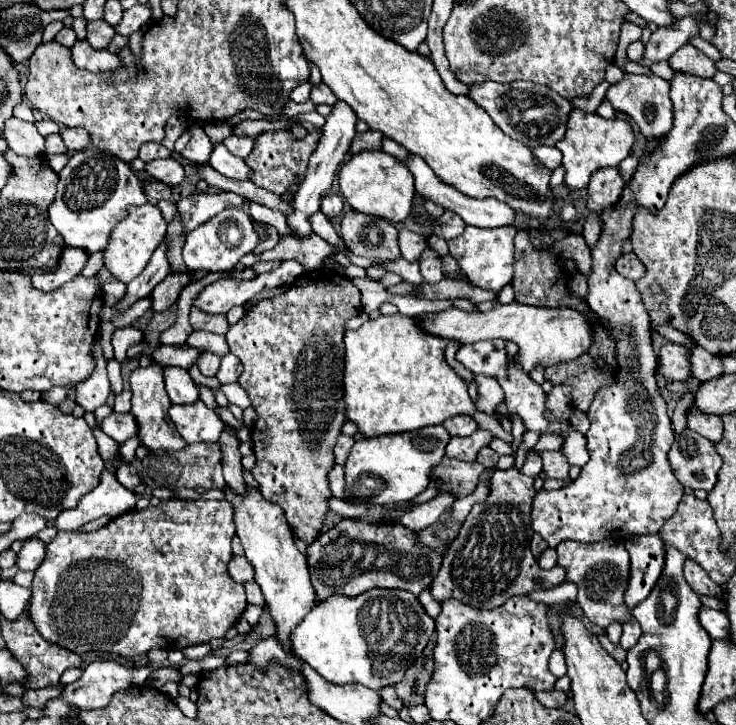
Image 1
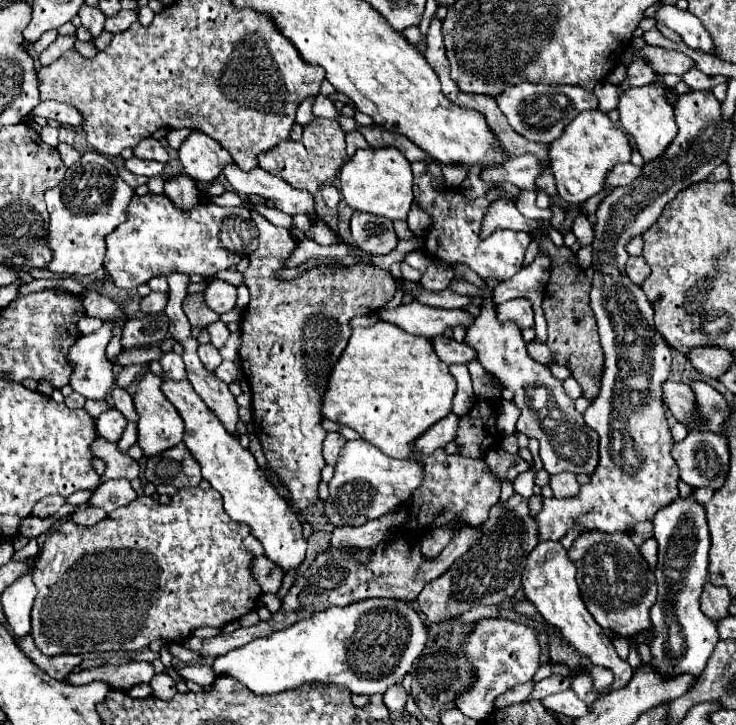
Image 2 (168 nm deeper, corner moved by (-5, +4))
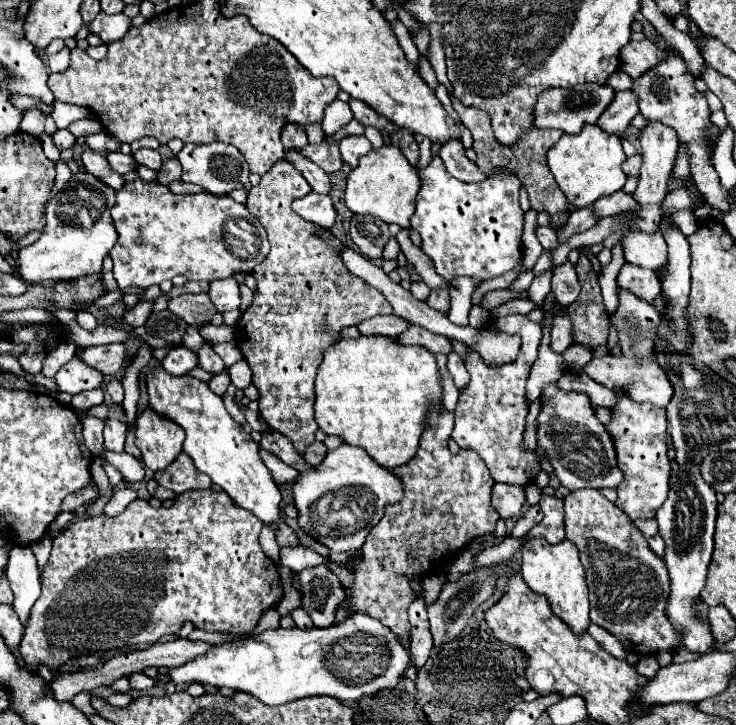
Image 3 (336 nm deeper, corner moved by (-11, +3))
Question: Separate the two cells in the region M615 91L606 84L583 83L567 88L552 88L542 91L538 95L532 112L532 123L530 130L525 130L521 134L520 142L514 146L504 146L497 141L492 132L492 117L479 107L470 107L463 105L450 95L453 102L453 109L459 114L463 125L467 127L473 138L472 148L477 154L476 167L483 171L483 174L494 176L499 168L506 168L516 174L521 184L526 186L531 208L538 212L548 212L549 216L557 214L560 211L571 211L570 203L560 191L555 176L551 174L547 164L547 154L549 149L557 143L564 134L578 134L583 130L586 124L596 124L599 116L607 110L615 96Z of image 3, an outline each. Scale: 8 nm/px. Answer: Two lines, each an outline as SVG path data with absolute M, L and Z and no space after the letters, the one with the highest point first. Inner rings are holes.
M592 82L567 88L548 87L538 95L532 112L531 126L541 130L555 129L563 134L578 134L586 124L596 124L599 116L610 106L615 93L611 86Z
M450 95L451 101L453 102L453 109L459 114L463 125L467 127L473 138L472 148L477 154L476 167L483 171L483 174L494 176L499 168L506 168L516 174L520 179L521 184L526 186L529 200L531 202L531 208L538 212L548 212L549 216L557 214L560 211L571 211L570 203L567 202L567 198L560 191L559 185L557 185L555 176L551 174L547 164L547 154L549 149L553 147L554 143L557 143L559 139L564 135L562 131L555 129L534 129L525 130L521 134L520 142L514 144L514 146L504 146L502 143L497 141L497 138L492 132L492 117L483 109L479 107L470 107L463 105L460 101L455 98L454 95Z

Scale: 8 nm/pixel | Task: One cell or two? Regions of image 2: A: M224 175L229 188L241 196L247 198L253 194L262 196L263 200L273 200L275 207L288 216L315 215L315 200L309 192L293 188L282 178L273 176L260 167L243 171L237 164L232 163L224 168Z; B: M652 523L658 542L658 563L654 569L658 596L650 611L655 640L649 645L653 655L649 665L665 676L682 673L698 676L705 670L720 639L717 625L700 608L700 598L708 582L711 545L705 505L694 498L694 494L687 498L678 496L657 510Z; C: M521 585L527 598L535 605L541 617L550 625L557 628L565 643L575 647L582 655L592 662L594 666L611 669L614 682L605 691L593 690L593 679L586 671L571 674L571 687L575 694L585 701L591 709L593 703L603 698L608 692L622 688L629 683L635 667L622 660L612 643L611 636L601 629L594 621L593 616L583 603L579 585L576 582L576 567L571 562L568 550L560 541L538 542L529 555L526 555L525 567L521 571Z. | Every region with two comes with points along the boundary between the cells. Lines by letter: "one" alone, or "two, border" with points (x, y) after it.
A: one
B: one
C: one

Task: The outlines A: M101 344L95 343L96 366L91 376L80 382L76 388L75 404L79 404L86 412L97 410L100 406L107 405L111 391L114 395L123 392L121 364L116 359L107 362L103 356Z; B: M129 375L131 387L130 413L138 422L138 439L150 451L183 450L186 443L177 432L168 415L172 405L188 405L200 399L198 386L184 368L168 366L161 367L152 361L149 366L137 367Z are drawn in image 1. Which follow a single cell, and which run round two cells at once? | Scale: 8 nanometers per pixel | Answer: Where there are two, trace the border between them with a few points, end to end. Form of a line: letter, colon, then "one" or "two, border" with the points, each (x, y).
A: two, border (107, 362), (106, 376), (111, 390)
B: two, border (164, 367), (163, 381), (165, 391), (173, 404)

